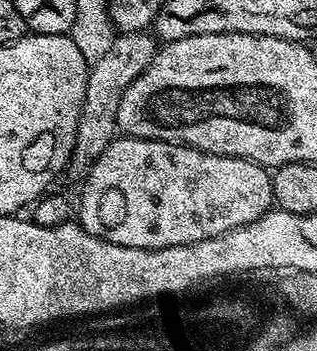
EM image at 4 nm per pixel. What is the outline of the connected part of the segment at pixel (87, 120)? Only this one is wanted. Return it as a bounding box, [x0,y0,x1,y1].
[66,31,157,181]

